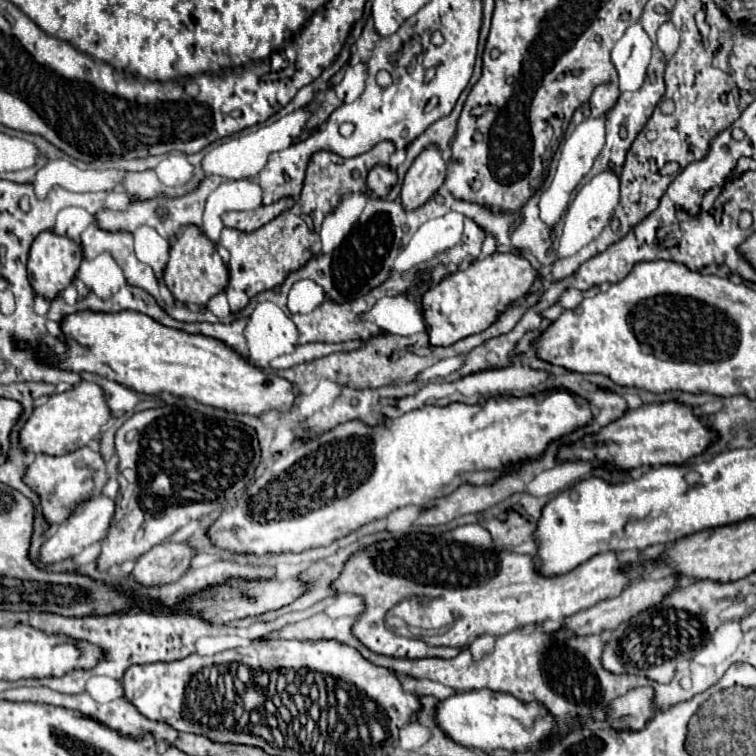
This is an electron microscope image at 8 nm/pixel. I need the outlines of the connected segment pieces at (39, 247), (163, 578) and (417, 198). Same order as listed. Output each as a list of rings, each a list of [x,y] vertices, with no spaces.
[[[43,232],[35,238],[31,252],[29,252],[29,264],[27,264],[27,272],[29,272],[29,282],[35,290],[37,296],[43,296],[45,300],[55,300],[75,278],[79,264],[83,260],[83,252],[79,250],[79,246],[67,238],[67,236],[57,236],[53,232]]]
[[[185,542],[157,544],[137,560],[131,576],[137,584],[147,588],[169,584],[185,574],[191,558],[193,550]]]
[[[429,146],[419,154],[403,178],[401,186],[401,206],[403,210],[415,210],[423,206],[443,184],[447,174],[447,162],[441,158],[441,152],[435,146]]]

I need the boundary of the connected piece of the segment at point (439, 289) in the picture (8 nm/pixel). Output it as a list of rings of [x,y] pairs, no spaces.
[[[513,252],[491,254],[483,260],[469,264],[469,268],[445,276],[439,284],[423,294],[423,322],[427,326],[431,346],[451,346],[471,334],[489,328],[501,312],[517,298],[531,292],[533,282],[537,282],[535,268]]]

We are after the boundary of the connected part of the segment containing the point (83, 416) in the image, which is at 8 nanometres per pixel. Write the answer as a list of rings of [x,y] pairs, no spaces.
[[[83,380],[73,390],[63,394],[53,394],[45,404],[35,406],[33,414],[19,430],[19,448],[25,452],[33,452],[33,454],[41,452],[49,456],[69,454],[81,448],[83,444],[93,442],[101,432],[101,424],[105,424],[109,418],[111,416],[103,390],[97,384]]]

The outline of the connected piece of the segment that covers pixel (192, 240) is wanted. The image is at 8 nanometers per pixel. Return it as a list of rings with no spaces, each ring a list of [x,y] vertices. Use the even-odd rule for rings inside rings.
[[[187,226],[183,230],[183,234],[173,242],[169,254],[171,256],[169,256],[163,280],[175,300],[179,300],[183,304],[207,306],[207,302],[215,294],[219,294],[227,288],[227,282],[229,282],[227,268],[215,248],[215,244],[197,226]]]

